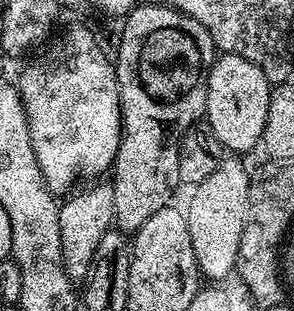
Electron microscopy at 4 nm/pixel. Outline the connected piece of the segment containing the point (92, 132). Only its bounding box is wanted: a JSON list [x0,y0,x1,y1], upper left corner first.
[18,25,120,194]

